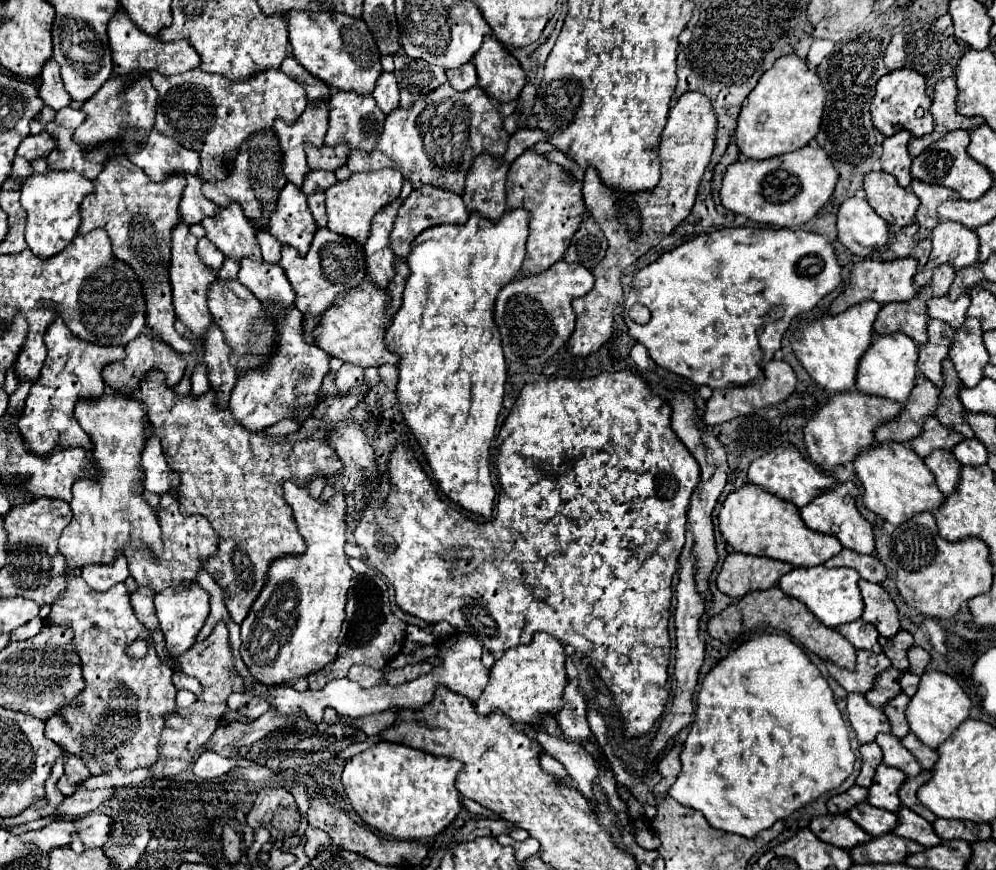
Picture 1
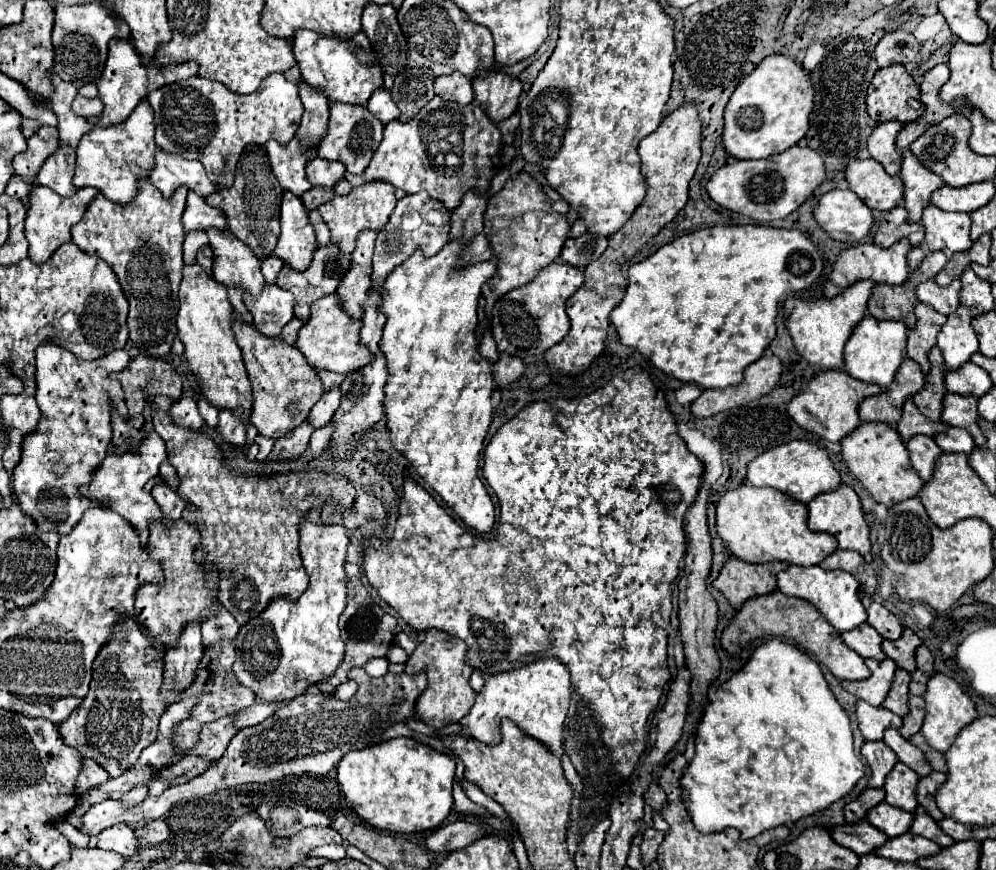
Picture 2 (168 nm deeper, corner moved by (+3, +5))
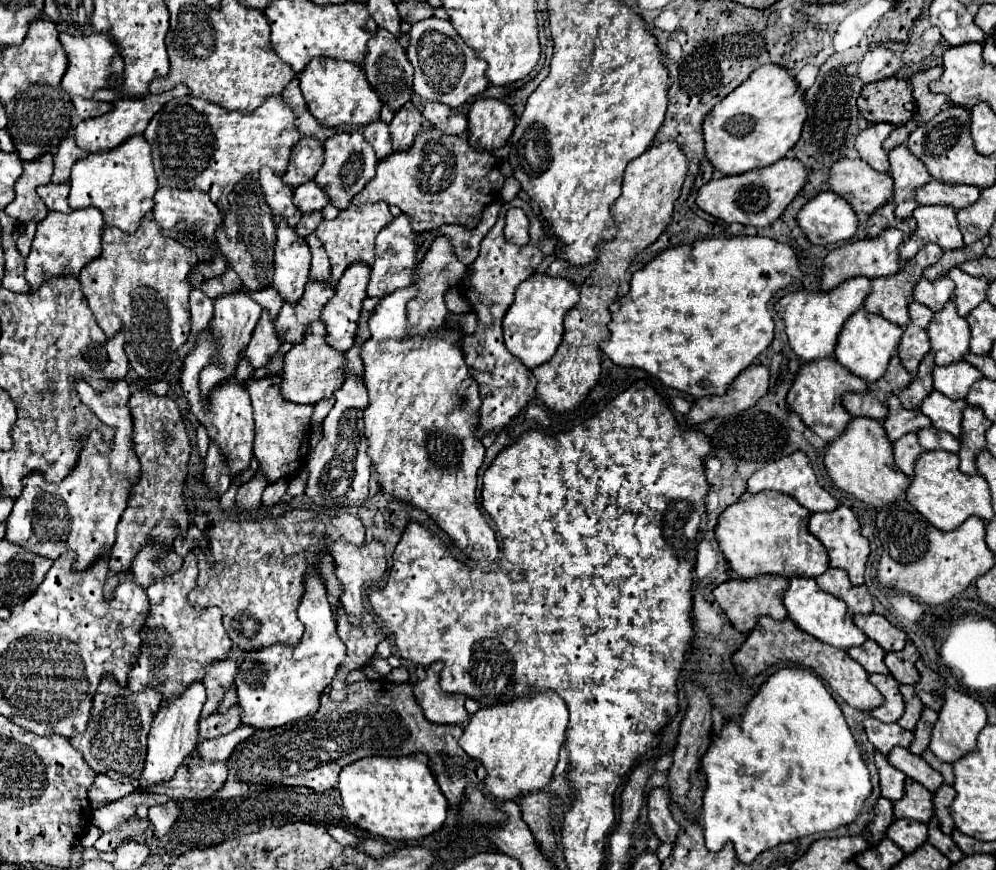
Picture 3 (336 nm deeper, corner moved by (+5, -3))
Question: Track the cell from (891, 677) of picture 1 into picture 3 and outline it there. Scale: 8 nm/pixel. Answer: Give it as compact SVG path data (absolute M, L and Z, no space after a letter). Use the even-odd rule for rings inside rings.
M900 686L902 690L902 696L904 696L904 702L906 702L906 712L902 714L902 718L898 720L898 724L906 730L914 730L916 728L916 722L920 720L920 714L922 714L922 700L916 696L914 692L914 686Z

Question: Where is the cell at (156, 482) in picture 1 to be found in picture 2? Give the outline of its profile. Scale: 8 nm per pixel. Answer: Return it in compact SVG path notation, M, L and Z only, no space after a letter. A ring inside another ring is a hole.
M160 482L152 488L152 496L154 500L158 502L158 506L162 508L162 512L166 514L166 518L172 518L172 520L178 520L182 516L182 510L186 506L186 502L166 484L166 482Z

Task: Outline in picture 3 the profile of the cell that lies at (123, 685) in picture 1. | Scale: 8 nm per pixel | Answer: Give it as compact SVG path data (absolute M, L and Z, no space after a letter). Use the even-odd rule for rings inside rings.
M104 678L96 690L92 702L92 716L88 728L70 740L70 744L82 752L84 760L98 772L112 780L138 780L146 758L146 738L152 726L152 718L158 714L162 694L158 690L144 690L140 694L118 686L112 678Z

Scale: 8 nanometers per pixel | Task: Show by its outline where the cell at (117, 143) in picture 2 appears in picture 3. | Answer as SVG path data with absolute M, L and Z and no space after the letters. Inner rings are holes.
M136 136L134 140L128 140L126 144L110 152L90 154L88 158L74 164L68 204L72 210L94 206L102 212L106 226L114 226L126 234L134 234L140 228L140 222L154 210L156 190L158 184L152 168L150 144L144 136Z

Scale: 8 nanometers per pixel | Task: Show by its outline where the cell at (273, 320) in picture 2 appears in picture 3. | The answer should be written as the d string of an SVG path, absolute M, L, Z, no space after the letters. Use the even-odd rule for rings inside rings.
M264 310L254 328L252 340L246 346L246 352L244 352L246 360L252 364L252 368L262 368L268 364L268 360L276 354L278 348L280 348L280 340L274 330L274 322L270 320L270 316Z

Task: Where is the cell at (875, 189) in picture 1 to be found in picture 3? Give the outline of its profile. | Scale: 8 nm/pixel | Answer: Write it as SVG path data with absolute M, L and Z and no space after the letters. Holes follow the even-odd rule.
M842 158L830 168L828 184L858 214L872 214L892 196L892 176L870 168L864 160Z

